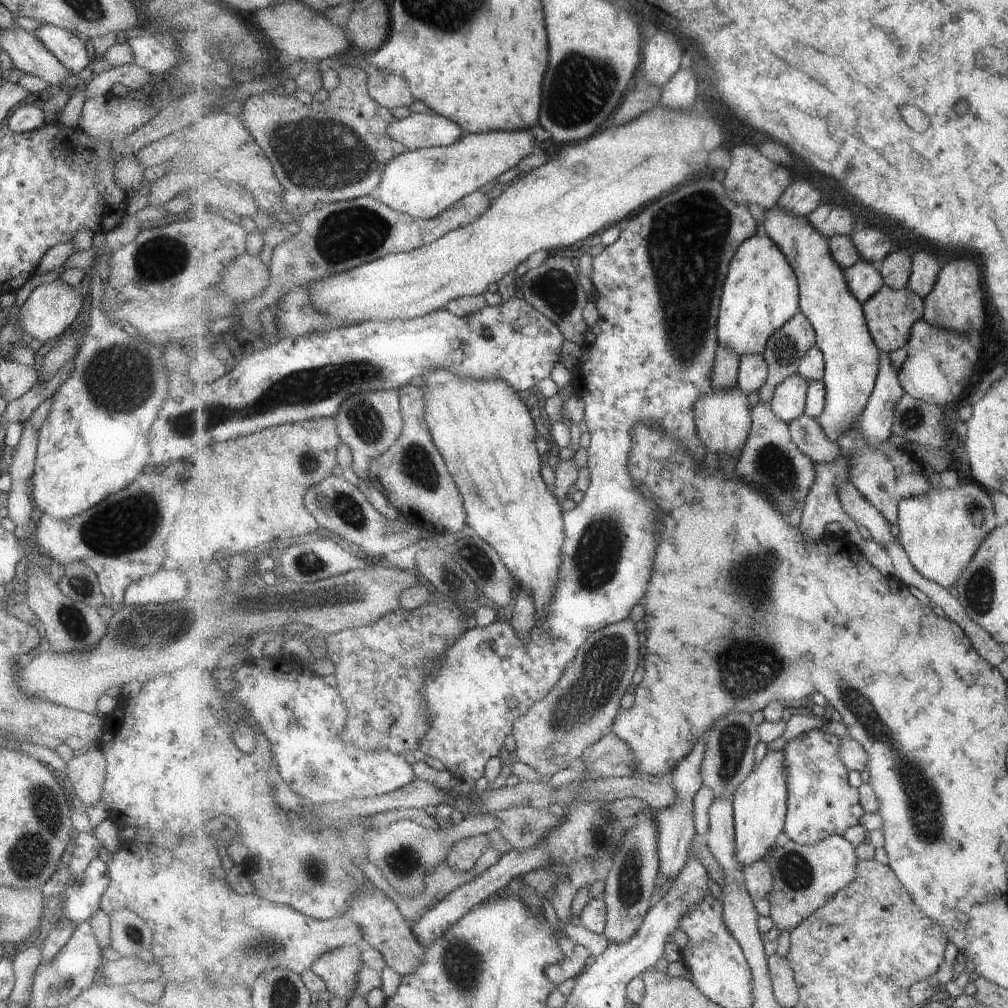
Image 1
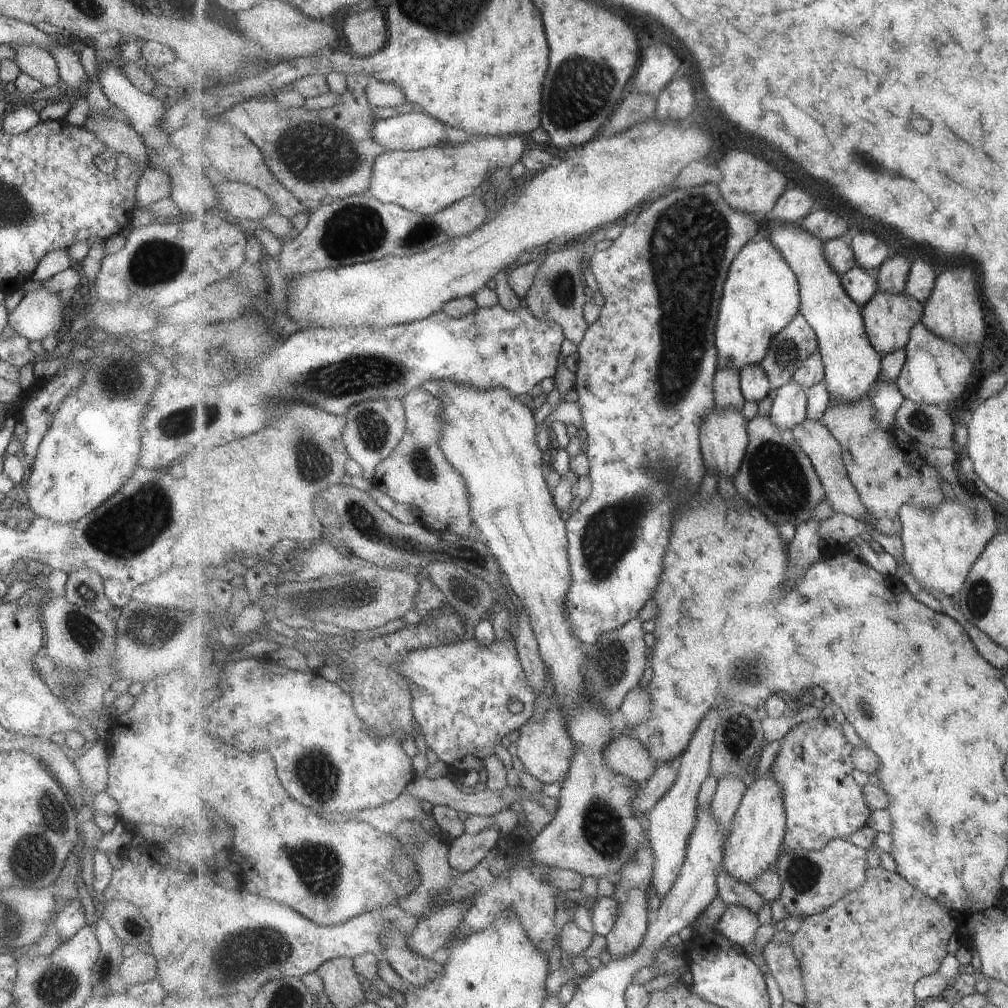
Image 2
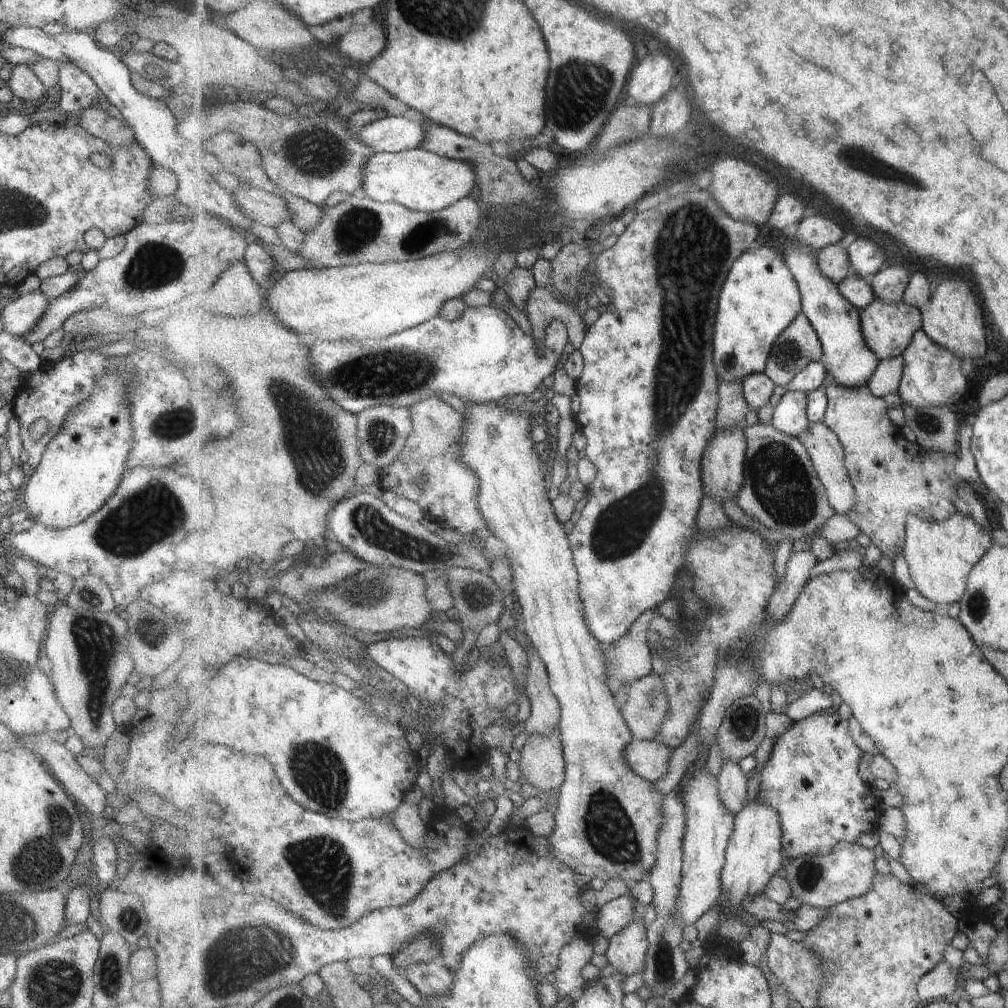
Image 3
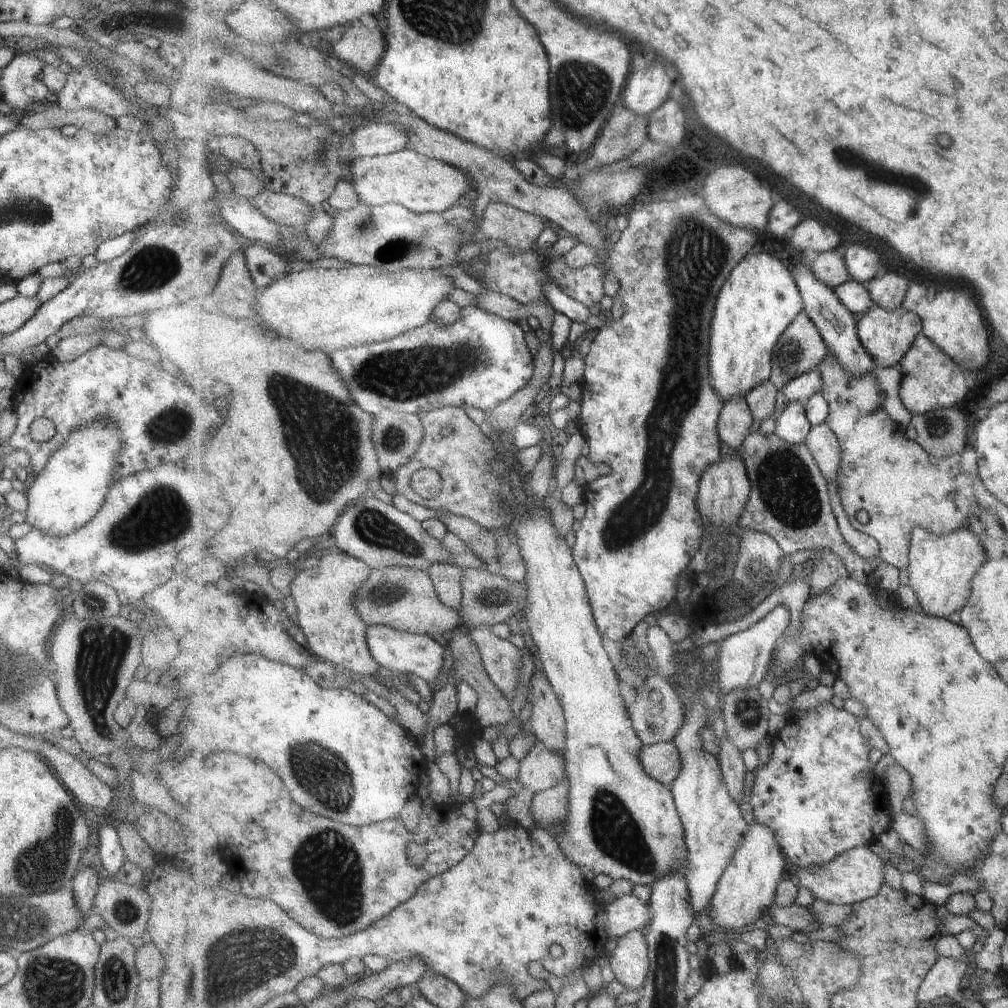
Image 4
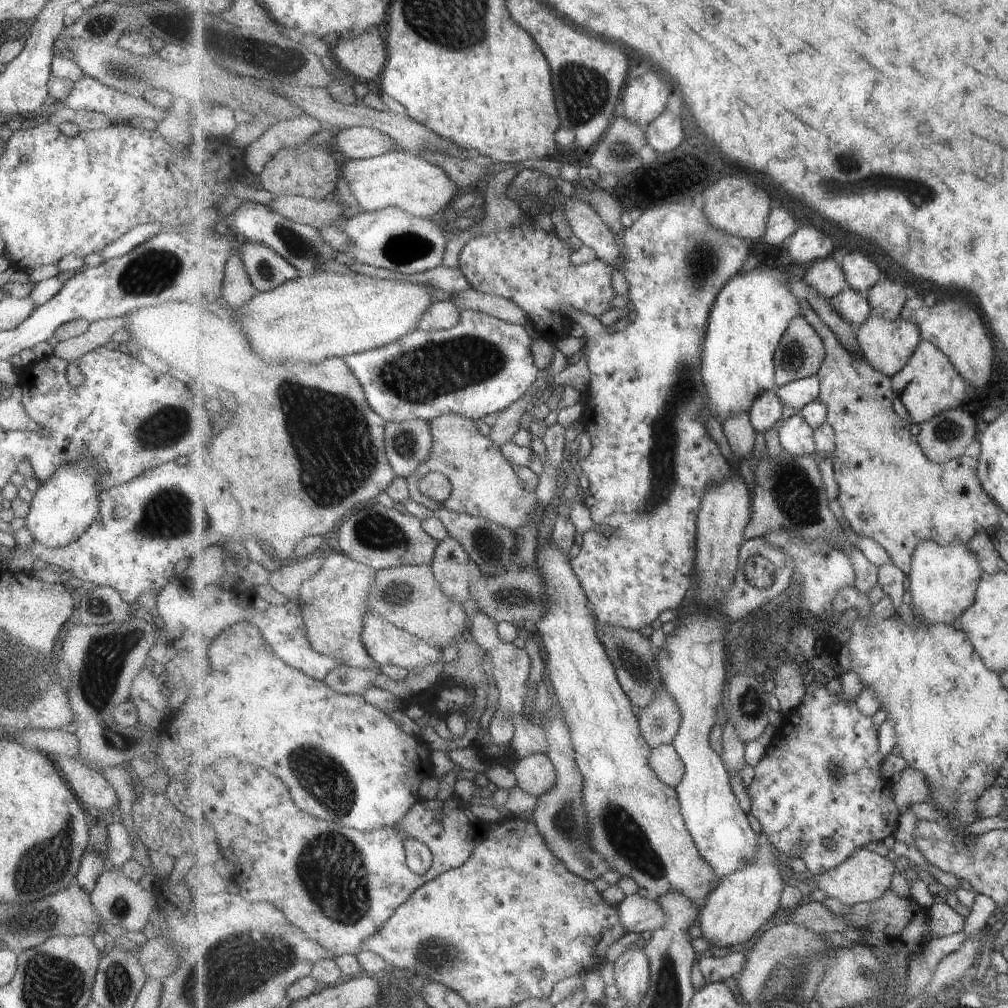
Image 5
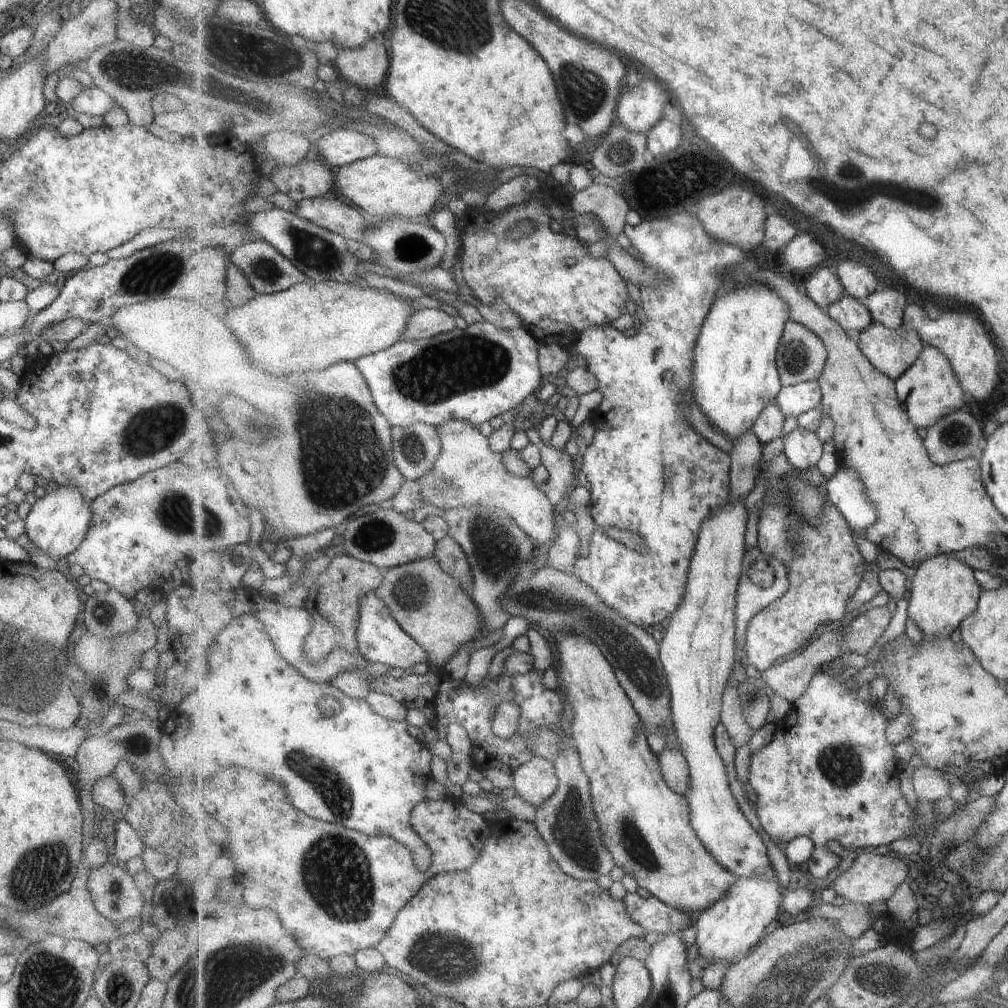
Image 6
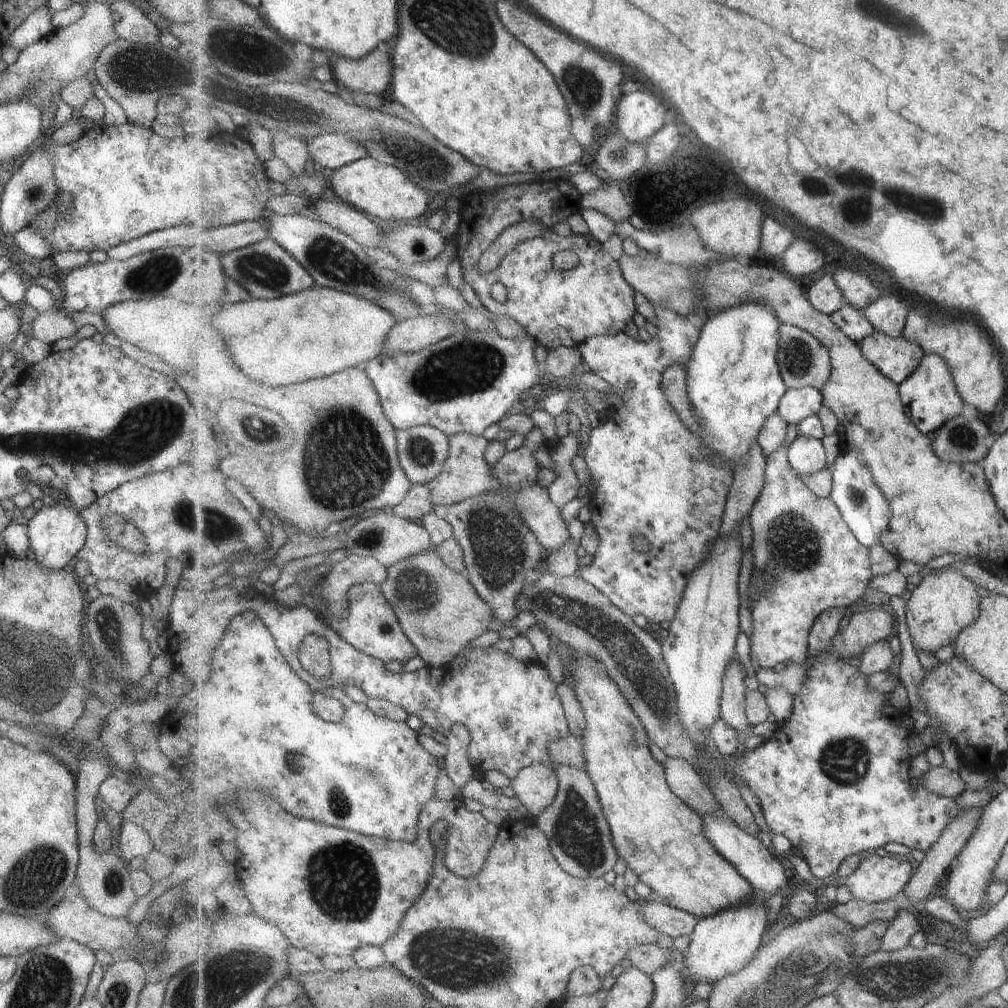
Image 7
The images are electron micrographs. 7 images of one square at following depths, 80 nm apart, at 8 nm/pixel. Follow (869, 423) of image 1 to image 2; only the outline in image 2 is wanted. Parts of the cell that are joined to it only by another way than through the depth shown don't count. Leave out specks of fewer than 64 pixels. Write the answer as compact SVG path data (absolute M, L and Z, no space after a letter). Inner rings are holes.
M887 380L879 382L877 394L870 397L875 408L875 422L883 430L894 430L896 428L896 417L899 408L903 406L905 398L897 384L891 384Z

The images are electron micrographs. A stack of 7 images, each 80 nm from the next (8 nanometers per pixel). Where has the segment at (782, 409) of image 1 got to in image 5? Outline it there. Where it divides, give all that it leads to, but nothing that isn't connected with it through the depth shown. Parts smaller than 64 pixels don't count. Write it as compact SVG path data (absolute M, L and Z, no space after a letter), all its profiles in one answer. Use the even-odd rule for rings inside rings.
M796 412L780 425L780 443L782 448L794 457L816 456L815 429Z

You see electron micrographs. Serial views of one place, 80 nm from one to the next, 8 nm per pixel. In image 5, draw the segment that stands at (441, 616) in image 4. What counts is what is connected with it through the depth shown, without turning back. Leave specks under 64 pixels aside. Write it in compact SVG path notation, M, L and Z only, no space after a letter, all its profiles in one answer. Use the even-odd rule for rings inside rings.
M401 565L381 569L368 596L368 610L383 615L403 630L422 641L432 643L440 651L470 636L471 620L464 605L450 597L441 587L430 565Z

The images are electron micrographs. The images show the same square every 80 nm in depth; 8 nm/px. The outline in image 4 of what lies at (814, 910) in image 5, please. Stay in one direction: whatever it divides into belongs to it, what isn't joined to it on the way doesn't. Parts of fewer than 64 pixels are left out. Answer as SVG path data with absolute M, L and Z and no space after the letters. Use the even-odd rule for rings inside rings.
M774 901L767 913L776 925L788 927L798 936L820 928L815 916L809 912L809 907L797 906L797 904L781 907Z

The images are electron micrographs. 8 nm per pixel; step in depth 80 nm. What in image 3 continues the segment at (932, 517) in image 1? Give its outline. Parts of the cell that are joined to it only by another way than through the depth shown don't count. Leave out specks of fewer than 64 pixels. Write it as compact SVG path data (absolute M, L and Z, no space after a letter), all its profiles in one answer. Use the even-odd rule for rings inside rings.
M958 512L942 523L930 523L921 517L910 515L907 532L903 555L916 590L941 611L955 602L961 602L968 592L968 580L972 570L985 556L991 544L990 536L987 536L987 526L981 528L973 517L965 517Z

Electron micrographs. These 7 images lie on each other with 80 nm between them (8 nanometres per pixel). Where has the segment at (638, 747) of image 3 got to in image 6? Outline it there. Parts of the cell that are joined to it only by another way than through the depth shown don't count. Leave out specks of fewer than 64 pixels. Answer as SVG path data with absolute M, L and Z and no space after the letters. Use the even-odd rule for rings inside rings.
M668 747L658 755L661 772L668 786L677 794L687 796L691 792L689 764L680 749Z

